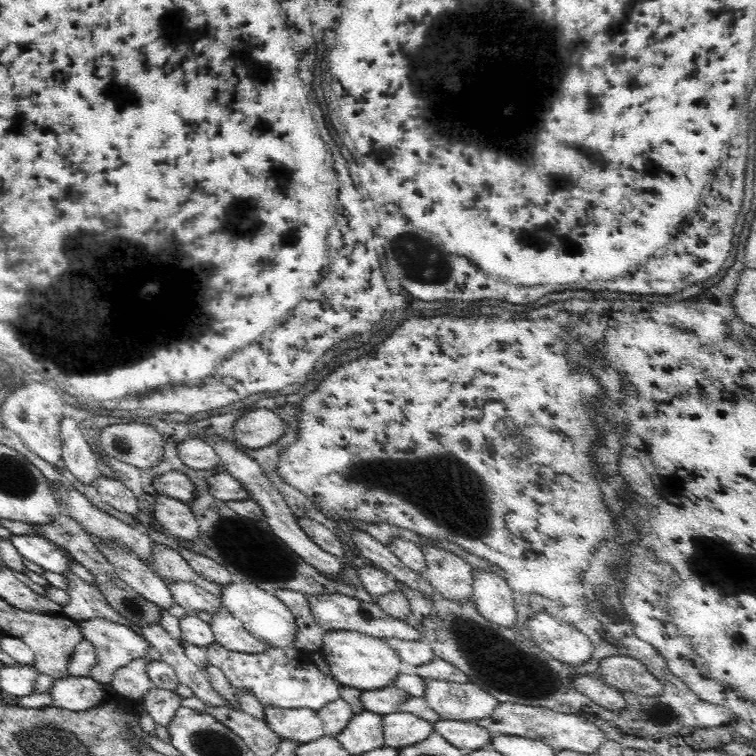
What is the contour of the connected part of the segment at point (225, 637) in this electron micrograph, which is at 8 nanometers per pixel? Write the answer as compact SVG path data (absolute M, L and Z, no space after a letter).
M218 597L218 610L211 613L210 630L214 635L214 640L234 652L243 652L246 654L258 654L268 650L268 646L264 641L260 641L243 627L242 622L226 608L226 605Z

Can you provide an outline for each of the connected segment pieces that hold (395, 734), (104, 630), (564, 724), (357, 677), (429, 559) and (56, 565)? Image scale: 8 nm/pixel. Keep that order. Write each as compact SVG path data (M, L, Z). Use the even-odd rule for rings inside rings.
M410 713L387 714L382 722L385 745L396 749L414 746L434 732L431 722Z
M90 618L90 620L76 620L76 624L80 627L83 638L94 645L96 649L96 658L98 664L92 668L91 677L99 683L110 683L114 672L130 664L132 660L137 658L145 658L150 647L149 642L132 629L132 625L124 626L117 622L110 622L105 618Z
M516 702L498 703L490 716L478 718L475 723L488 729L493 735L520 735L522 738L540 740L556 752L570 750L580 754L594 754L602 746L605 739L605 734L598 728L598 725L588 719L583 719L581 715L566 714L550 710L549 707L526 706Z
M352 630L325 632L320 653L328 664L332 678L339 685L358 690L378 690L388 686L400 670L401 660L385 640Z
M430 545L421 547L425 558L424 576L436 593L445 599L461 603L473 595L473 569L463 559Z
M9 535L8 539L20 556L39 564L46 572L63 575L73 566L64 553L58 553L50 541L39 536Z

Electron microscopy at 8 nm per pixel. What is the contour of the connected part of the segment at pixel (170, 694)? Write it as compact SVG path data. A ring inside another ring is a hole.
M156 686L144 693L143 702L155 724L168 728L176 711L182 708L183 698L176 691L161 689Z

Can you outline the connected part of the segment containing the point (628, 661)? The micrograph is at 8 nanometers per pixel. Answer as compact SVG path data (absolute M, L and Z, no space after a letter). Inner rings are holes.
M628 656L603 658L598 666L598 675L619 691L640 694L644 697L661 695L663 682L656 678L638 659Z

